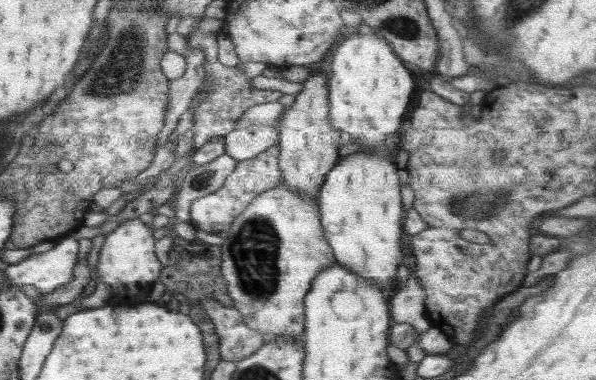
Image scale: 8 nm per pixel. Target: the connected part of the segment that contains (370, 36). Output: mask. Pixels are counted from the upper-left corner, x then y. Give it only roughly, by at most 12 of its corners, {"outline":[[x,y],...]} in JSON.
{"outline":[[373,28],[331,58],[329,123],[386,149],[415,82]]}

